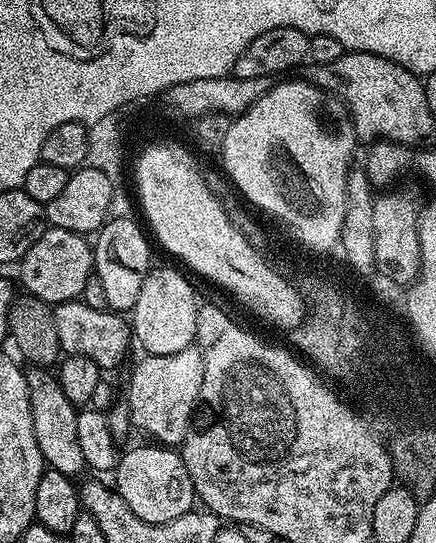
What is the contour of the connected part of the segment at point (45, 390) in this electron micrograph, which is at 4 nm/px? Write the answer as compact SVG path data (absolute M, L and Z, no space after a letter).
M31 366L26 369L29 406L33 414L33 434L37 434L37 446L43 455L44 465L75 478L85 468L77 442L77 405L65 398L65 390L61 390L58 375L51 373L50 376L49 373L51 372L46 367Z

